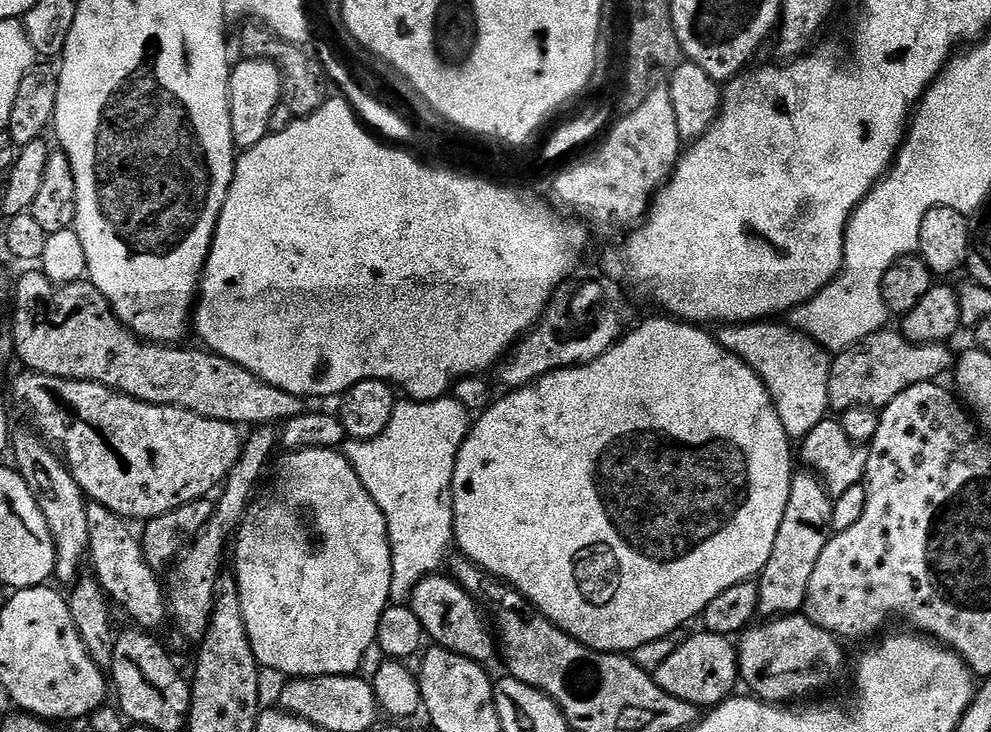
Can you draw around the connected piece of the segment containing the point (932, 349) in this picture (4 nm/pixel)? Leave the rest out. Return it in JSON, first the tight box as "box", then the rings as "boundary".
{"box":[828,330,954,414],"boundary":[[[881,330],[859,340],[854,346],[835,353],[830,370],[828,406],[839,414],[851,408],[883,410],[902,390],[910,386],[939,381],[953,371],[954,354],[947,343],[915,344],[904,337],[903,331]]]}

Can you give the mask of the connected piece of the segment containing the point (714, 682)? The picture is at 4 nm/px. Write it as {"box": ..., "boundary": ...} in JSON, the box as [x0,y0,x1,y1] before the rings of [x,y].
{"box":[655,631,740,710],"boundary":[[[697,631],[695,636],[684,640],[662,666],[655,670],[658,686],[673,698],[682,698],[701,709],[708,710],[733,695],[732,687],[740,680],[738,648],[729,637],[716,636],[712,632]]]}

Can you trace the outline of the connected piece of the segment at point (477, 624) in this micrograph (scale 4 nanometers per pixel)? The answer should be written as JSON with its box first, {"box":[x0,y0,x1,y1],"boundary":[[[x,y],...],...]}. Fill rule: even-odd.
{"box":[410,574,498,665],"boundary":[[[437,574],[422,578],[422,582],[414,586],[410,606],[418,622],[422,622],[425,637],[435,647],[450,650],[462,658],[470,658],[475,664],[487,665],[488,660],[497,659],[498,640],[489,621],[488,624],[484,621],[485,609],[451,575]]]}

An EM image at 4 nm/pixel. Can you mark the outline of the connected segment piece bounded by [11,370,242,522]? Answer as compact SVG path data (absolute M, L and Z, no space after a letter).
M31 370L23 373L16 380L11 395L20 399L22 407L28 411L28 416L32 419L31 427L53 449L58 450L65 464L68 465L68 472L74 478L74 482L78 482L78 486L84 491L85 497L91 503L106 506L106 510L110 510L114 514L123 516L129 522L147 522L158 518L162 514L166 514L170 510L174 510L178 506L186 506L186 502L194 502L211 497L227 480L230 470L234 470L234 466L240 457L242 447L241 429L235 424L227 424L225 420L211 420L205 416L199 416L190 411L189 408L175 408L173 404L147 404L141 400L135 400L129 396L124 396L120 392L115 392L113 388L107 388L101 384L92 384L89 380L63 380L57 376L41 376L39 372Z

